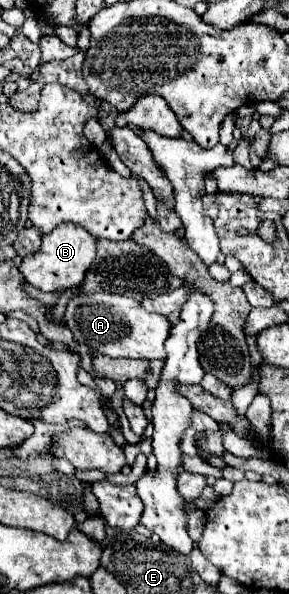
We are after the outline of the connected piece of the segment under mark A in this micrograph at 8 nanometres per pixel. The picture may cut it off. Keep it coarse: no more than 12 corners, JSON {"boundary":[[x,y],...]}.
{"boundary":[[80,292],[66,324],[112,358],[166,358],[170,320]]}

